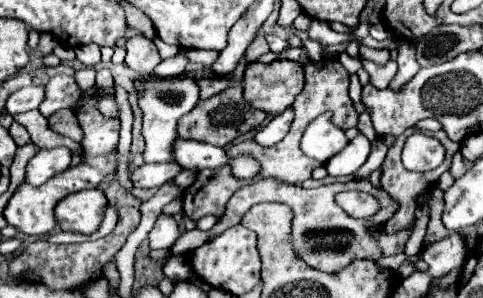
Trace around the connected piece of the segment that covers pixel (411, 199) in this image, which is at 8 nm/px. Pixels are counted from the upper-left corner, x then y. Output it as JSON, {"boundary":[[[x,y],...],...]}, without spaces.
{"boundary":[[[408,129],[402,133],[394,147],[388,151],[384,165],[382,165],[382,189],[396,201],[398,211],[384,226],[386,233],[398,233],[400,229],[408,229],[414,225],[414,211],[418,207],[418,197],[426,191],[430,191],[436,185],[436,179],[442,175],[442,167],[430,171],[430,173],[412,173],[404,171],[404,165],[400,161],[400,153],[404,147],[404,141],[408,135],[412,135],[416,129]]]}

